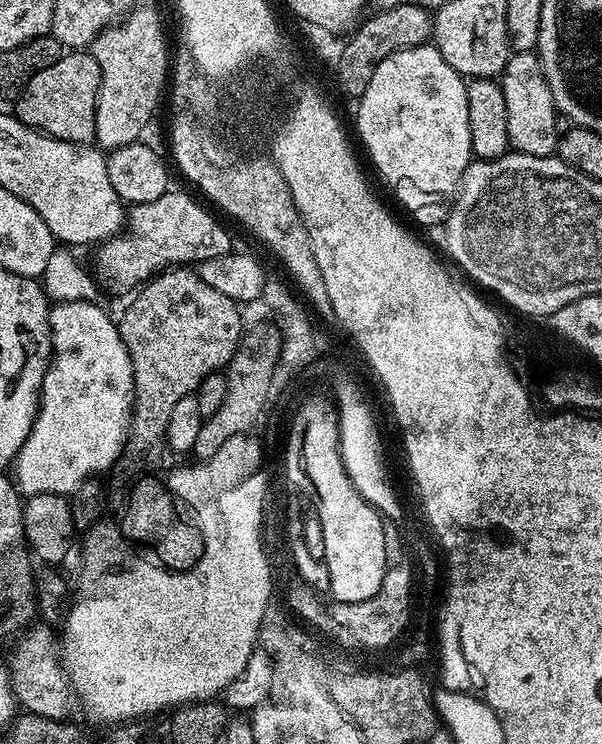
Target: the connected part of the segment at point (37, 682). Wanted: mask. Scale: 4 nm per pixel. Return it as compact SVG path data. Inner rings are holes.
M44 622L29 627L15 641L16 649L12 657L6 660L9 672L12 673L12 689L16 703L25 713L50 718L61 722L67 721L72 711L77 711L78 697L74 691L73 681L64 671L62 653L58 647L58 636Z

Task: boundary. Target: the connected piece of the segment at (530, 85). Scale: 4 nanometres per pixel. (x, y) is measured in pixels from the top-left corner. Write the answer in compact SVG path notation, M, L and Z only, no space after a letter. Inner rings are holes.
M513 51L498 80L506 98L506 126L509 145L517 152L531 156L551 156L558 148L556 103L550 94L550 86L544 77L540 57L535 51Z

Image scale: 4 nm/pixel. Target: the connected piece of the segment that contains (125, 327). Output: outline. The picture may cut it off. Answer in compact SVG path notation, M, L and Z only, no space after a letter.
M188 266L161 271L133 296L136 297L132 305L118 316L122 342L126 342L126 350L134 366L136 391L136 402L132 405L132 426L128 442L124 445L123 459L129 460L136 468L148 468L158 463L160 455L166 452L166 426L170 426L170 414L174 406L178 406L182 398L195 394L207 376L227 369L236 349L241 347L242 308L235 300L226 298L226 294L218 294L218 290L206 286L199 271Z

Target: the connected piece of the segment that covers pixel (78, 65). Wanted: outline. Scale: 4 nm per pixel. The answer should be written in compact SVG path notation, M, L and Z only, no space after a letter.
M72 50L54 66L38 70L34 78L15 97L14 115L27 128L35 128L45 136L71 144L91 145L96 138L96 103L100 93L100 71L91 51Z

